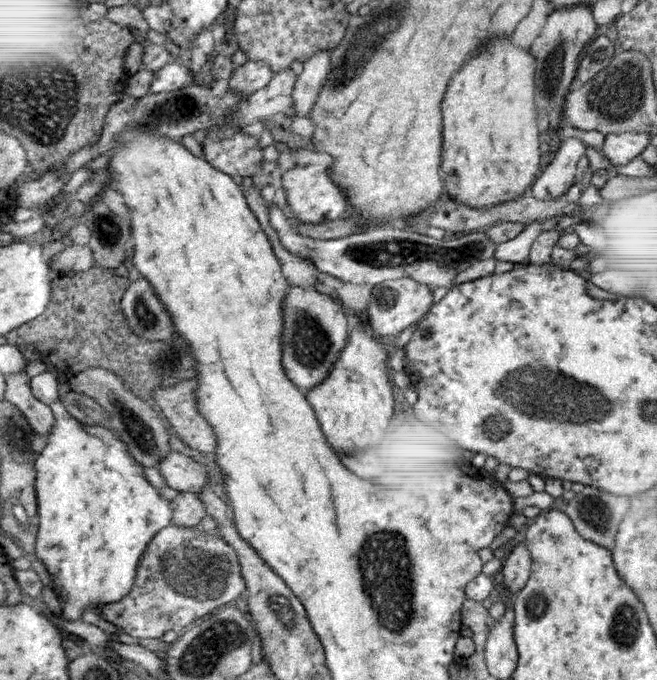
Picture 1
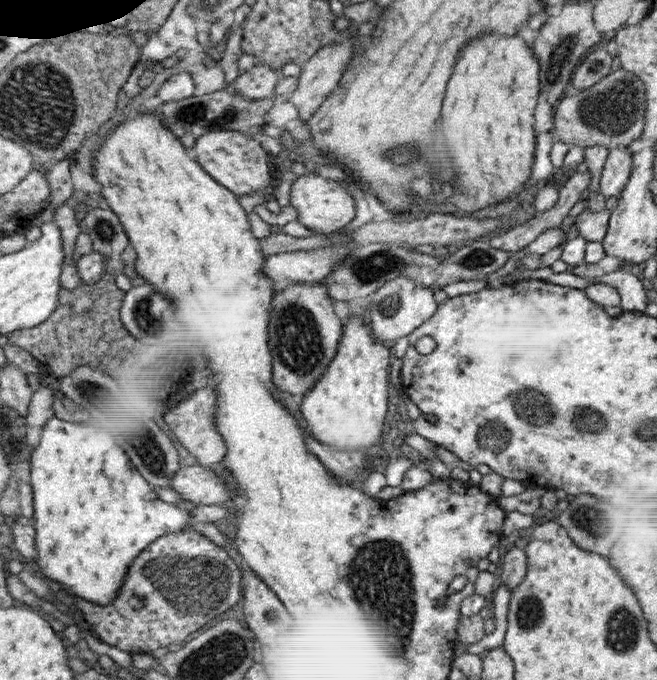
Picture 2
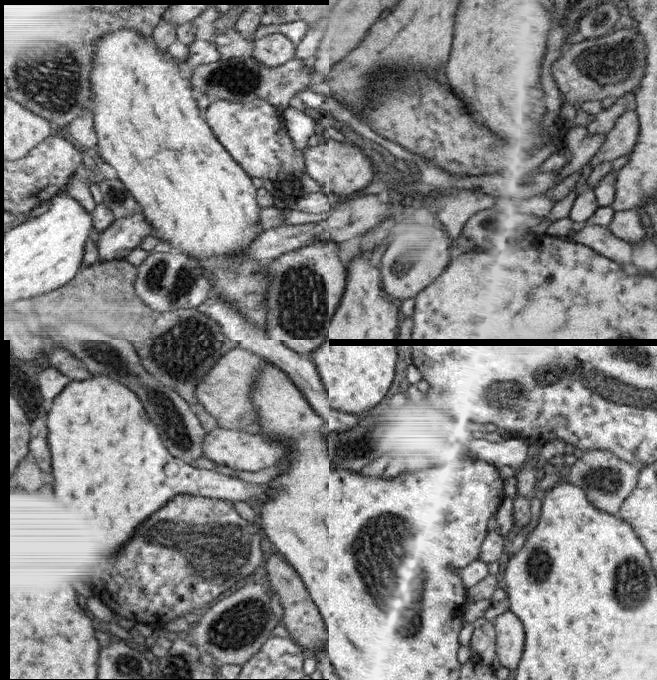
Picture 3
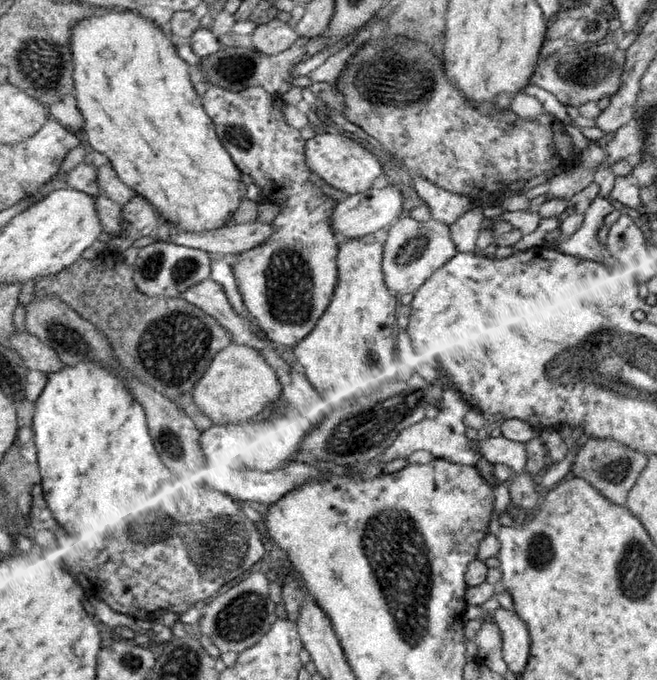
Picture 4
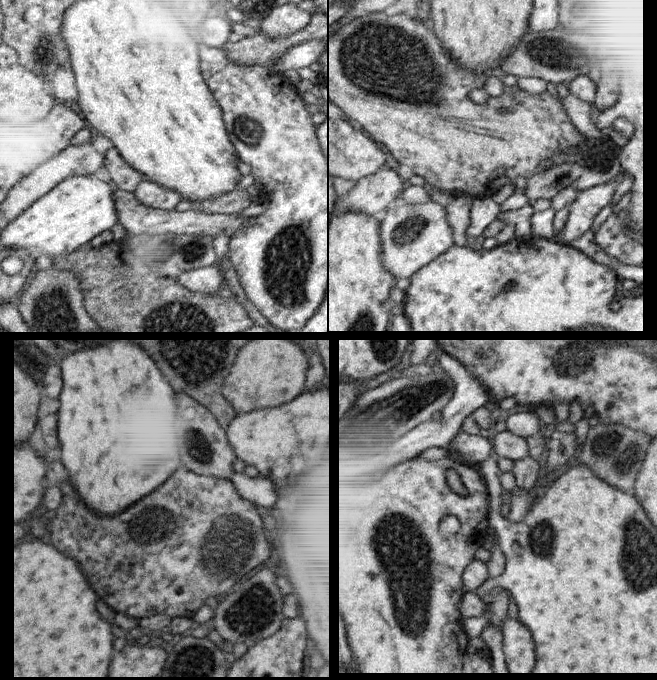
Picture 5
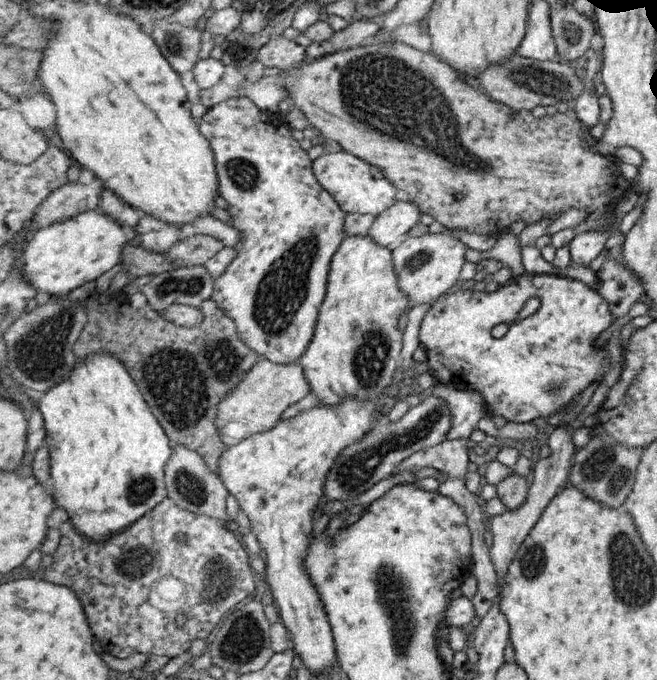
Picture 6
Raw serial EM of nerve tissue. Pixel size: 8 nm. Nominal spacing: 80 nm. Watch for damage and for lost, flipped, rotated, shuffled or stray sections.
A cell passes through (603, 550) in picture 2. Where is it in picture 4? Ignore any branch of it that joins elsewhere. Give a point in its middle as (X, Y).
(609, 466)

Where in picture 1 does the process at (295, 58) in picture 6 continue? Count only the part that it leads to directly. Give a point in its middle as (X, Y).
(251, 78)

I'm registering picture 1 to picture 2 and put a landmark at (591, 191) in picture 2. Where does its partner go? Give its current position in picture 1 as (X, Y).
(593, 177)

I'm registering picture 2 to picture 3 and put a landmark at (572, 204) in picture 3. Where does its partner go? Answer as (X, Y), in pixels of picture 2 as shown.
(563, 248)

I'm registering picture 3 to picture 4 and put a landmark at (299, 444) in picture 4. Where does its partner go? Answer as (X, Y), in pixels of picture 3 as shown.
(303, 450)

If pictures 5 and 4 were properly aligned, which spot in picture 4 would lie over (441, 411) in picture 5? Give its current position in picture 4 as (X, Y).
(437, 415)

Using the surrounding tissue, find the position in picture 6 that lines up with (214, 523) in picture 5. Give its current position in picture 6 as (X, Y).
(201, 559)

